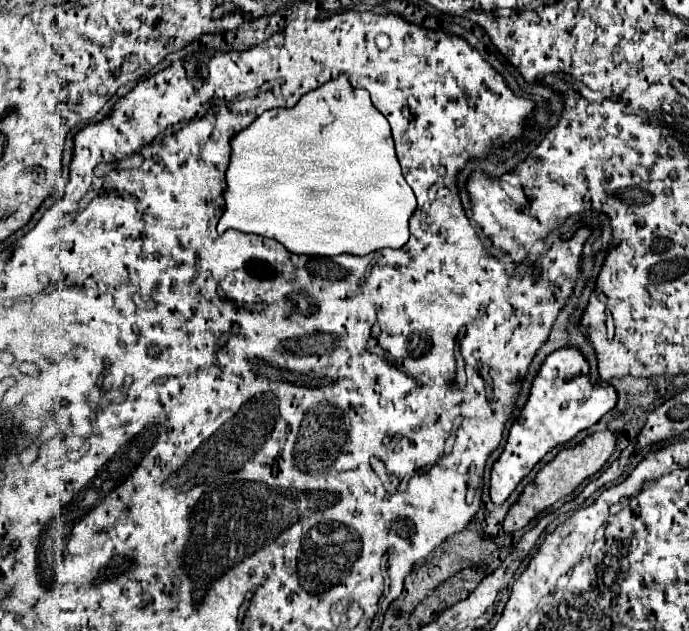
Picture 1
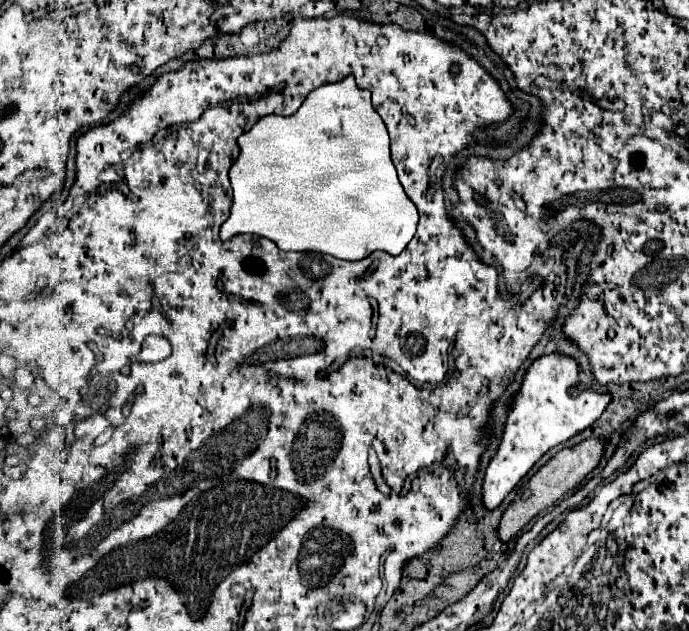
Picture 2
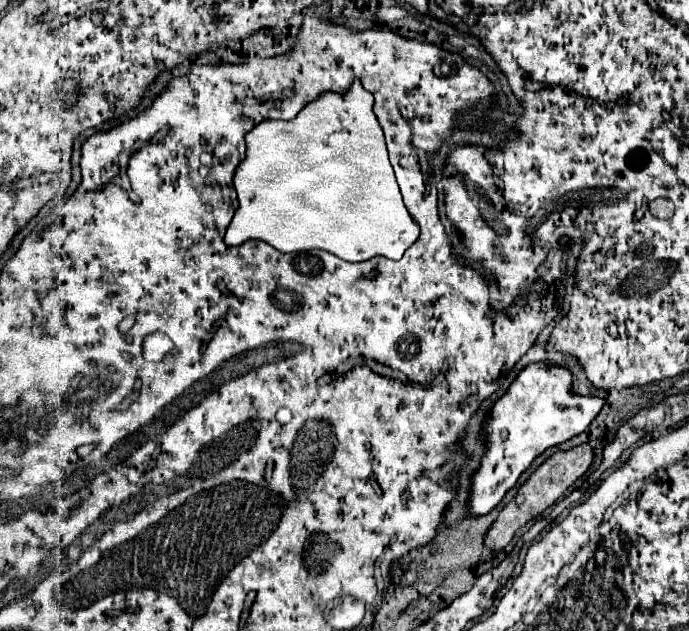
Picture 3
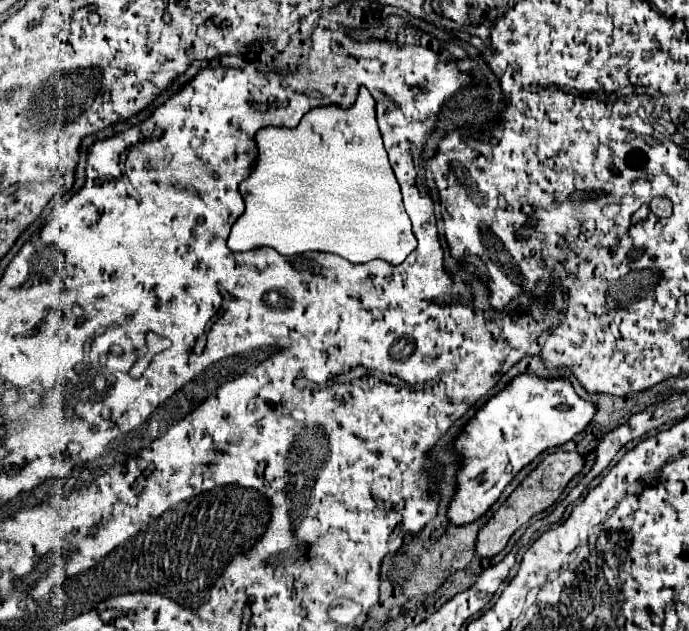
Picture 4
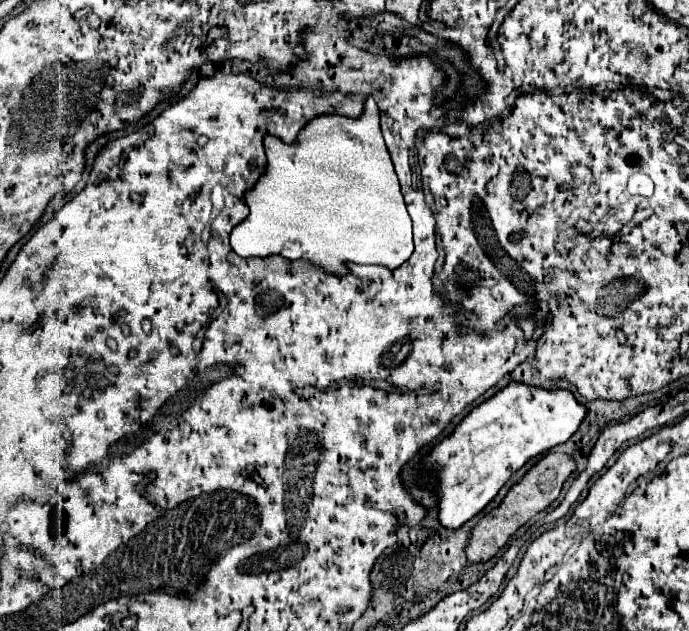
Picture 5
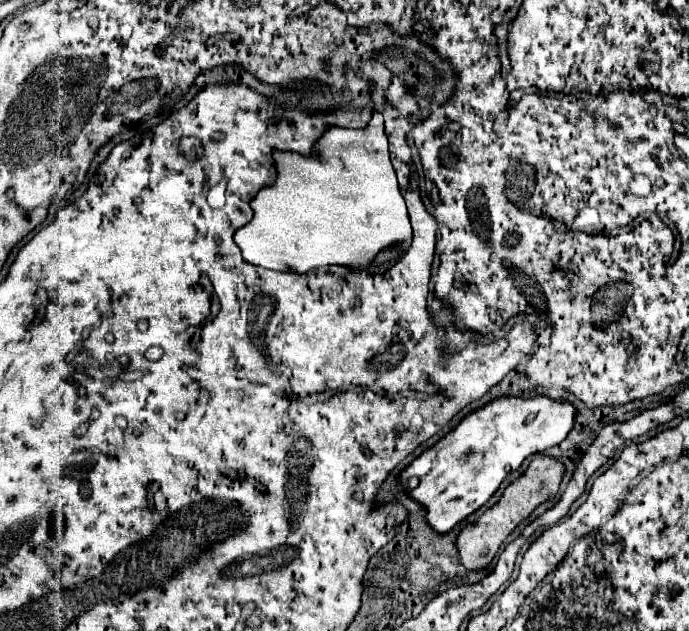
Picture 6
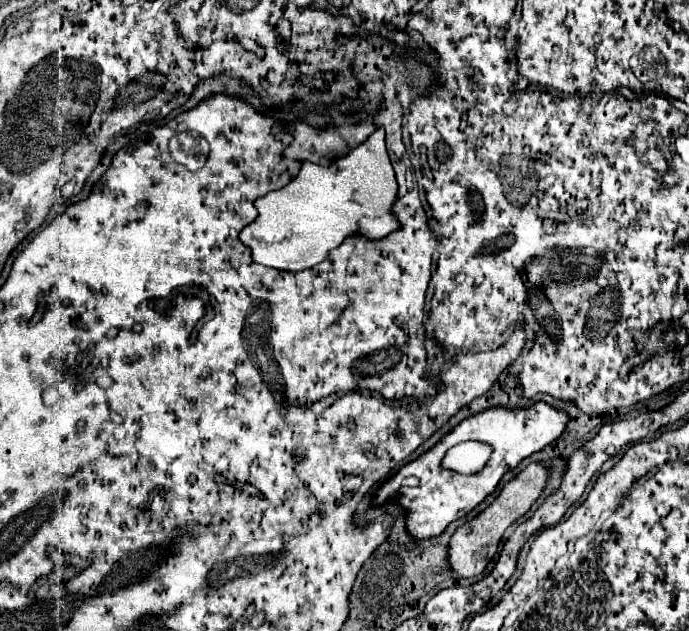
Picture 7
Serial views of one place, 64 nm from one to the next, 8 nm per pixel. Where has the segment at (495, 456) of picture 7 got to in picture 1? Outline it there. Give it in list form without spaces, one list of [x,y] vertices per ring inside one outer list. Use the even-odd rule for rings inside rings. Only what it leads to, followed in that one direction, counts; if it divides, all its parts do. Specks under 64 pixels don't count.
[[[560,348],[552,352],[538,376],[532,382],[532,392],[522,408],[520,418],[512,424],[508,442],[502,456],[492,468],[490,476],[490,496],[494,504],[502,504],[520,480],[558,444],[572,440],[578,432],[592,428],[604,414],[608,414],[618,402],[618,396],[612,386],[598,386],[590,378],[590,362],[578,348]]]

